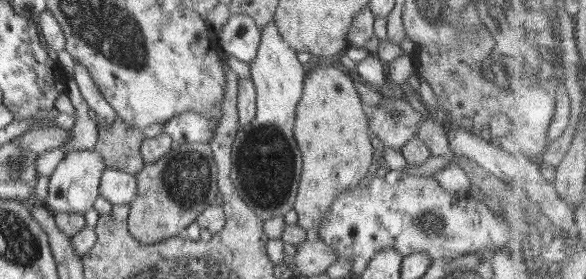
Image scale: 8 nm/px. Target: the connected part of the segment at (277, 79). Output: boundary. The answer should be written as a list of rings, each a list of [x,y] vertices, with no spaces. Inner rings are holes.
[[[275,19],[261,30],[261,41],[249,66],[251,79],[256,85],[256,117],[250,125],[244,126],[237,132],[232,146],[231,182],[240,198],[263,221],[266,221],[274,217],[284,217],[289,210],[292,210],[297,195],[303,160],[296,140],[292,136],[292,126],[294,126],[295,111],[303,93],[304,67],[298,61],[296,51],[290,48],[290,45],[280,36]]]

